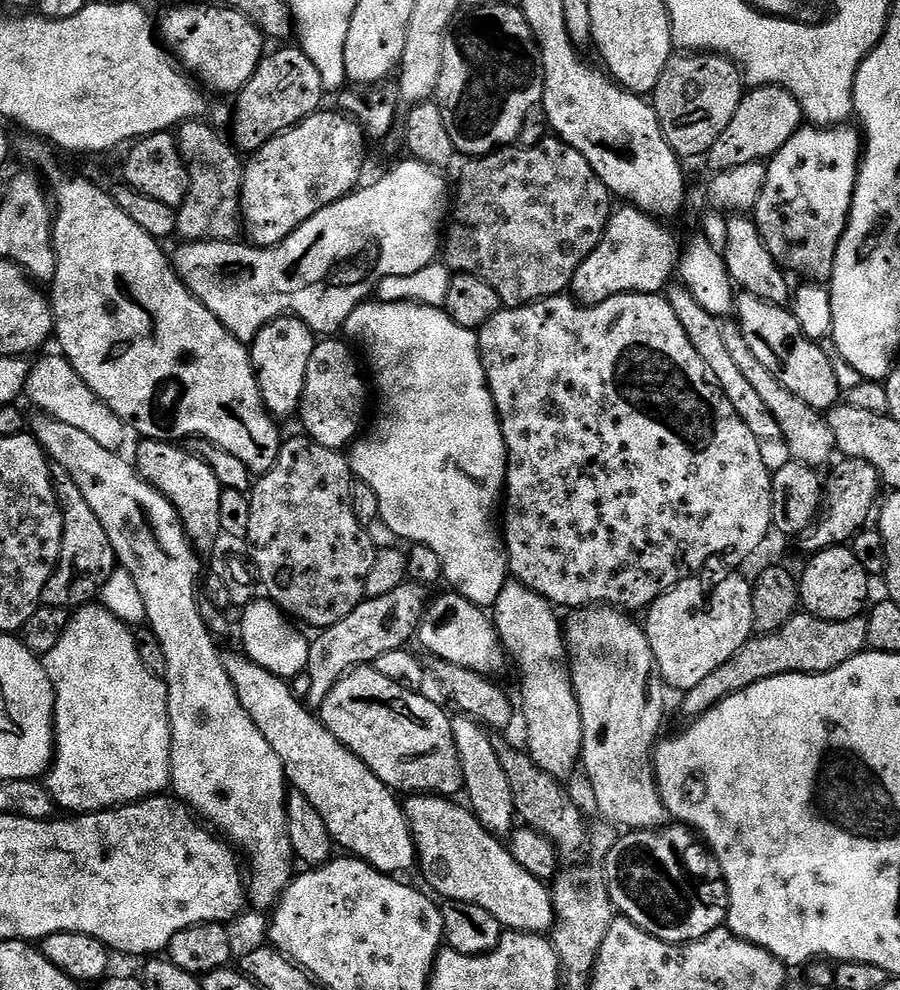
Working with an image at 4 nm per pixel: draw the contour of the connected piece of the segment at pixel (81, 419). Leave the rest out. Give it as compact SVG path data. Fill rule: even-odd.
M41 355L41 360L32 368L34 375L44 376L43 411L58 422L66 422L66 426L75 426L84 431L89 438L94 438L94 442L98 442L98 446L106 446L106 450L119 453L124 444L124 432L126 433L124 421L114 414L114 410L110 410L110 406L97 398L94 390L90 390L90 386L82 382L82 378L78 378L74 366L70 366L70 362L63 355L55 355Z

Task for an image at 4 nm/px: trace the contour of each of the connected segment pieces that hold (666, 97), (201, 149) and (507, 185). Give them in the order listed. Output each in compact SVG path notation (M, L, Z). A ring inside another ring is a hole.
M717 52L676 54L668 61L650 103L656 109L664 137L677 156L703 157L718 142L722 130L730 126L730 118L742 102L746 91L744 73L735 60Z
M203 119L186 120L178 128L180 153L188 163L190 190L176 213L176 231L184 242L231 240L242 232L240 215L245 161L227 139L224 140ZM241 159L241 160L240 160Z
M551 139L531 146L497 148L487 156L469 159L460 172L460 185L454 188L454 203L442 240L443 263L453 273L474 274L494 286L501 305L509 308L561 295L571 285L578 266L599 246L614 211L614 197L590 162L565 140Z

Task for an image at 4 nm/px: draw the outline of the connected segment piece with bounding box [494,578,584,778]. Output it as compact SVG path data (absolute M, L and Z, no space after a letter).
M512 578L508 583L502 586L502 594L498 594L496 603L494 605L494 623L496 626L496 632L500 635L503 647L507 649L509 653L512 652L520 662L521 670L524 671L524 682L521 684L520 696L524 699L524 728L528 731L528 745L526 745L526 751L532 760L537 764L542 772L550 774L557 778L565 778L572 771L577 771L578 765L581 763L582 757L580 751L582 750L582 714L578 710L578 698L576 697L576 689L572 687L572 674L570 671L570 653L566 647L566 632L562 627L562 620L558 617L557 609L546 598L542 598L542 594L538 594L534 590L530 590L524 584L521 584L519 580Z

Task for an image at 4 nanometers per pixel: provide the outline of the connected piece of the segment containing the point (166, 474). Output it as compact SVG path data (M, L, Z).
M144 438L136 448L134 467L140 474L140 479L147 484L153 484L159 492L175 506L176 513L188 535L189 542L197 553L212 552L216 543L222 540L220 527L222 522L218 515L218 502L222 491L214 470L197 456L195 451L179 448L176 444L167 444L161 438Z

